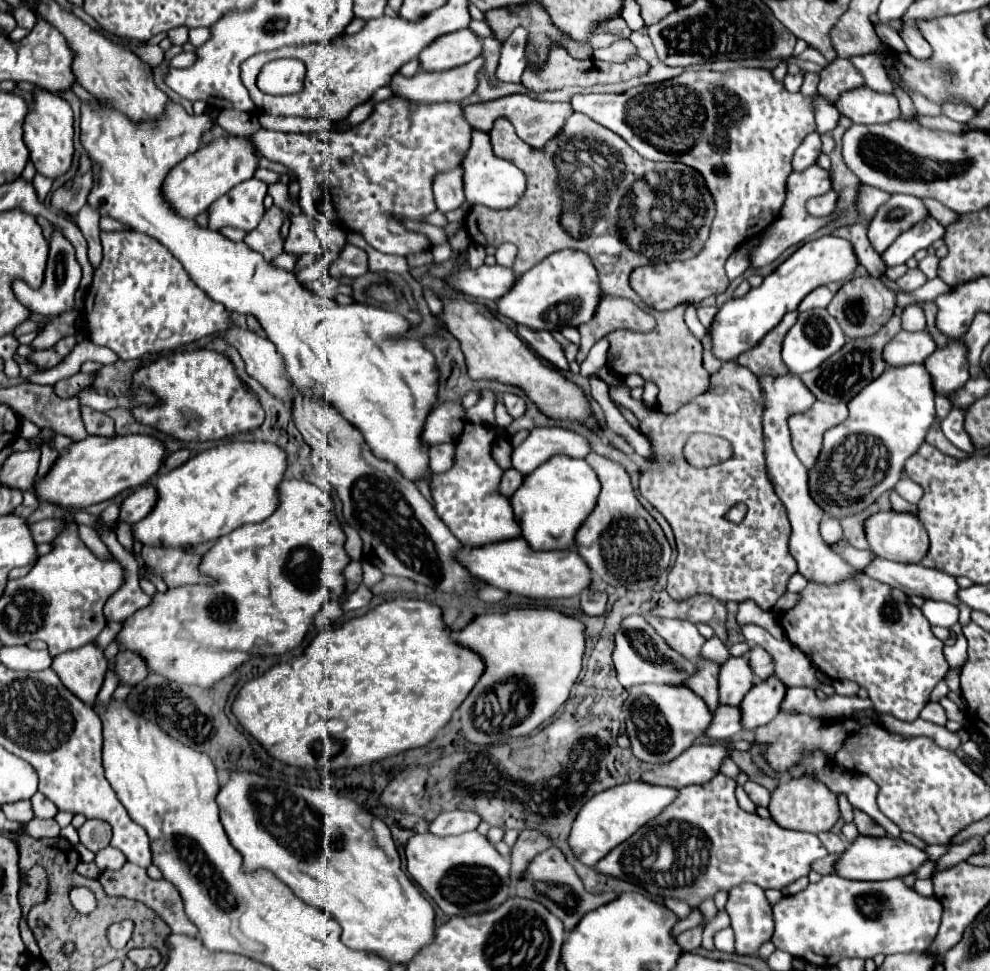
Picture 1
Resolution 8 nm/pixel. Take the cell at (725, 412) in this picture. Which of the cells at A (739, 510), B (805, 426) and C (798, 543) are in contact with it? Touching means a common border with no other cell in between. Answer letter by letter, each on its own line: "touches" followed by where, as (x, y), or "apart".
A: touches (732, 506)
B: apart
C: touches (770, 481)

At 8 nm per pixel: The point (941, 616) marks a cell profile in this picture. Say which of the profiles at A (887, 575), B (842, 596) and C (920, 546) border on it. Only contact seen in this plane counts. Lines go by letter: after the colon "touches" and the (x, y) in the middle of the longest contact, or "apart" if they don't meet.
A: touches (948, 602)
B: touches (925, 617)
C: apart

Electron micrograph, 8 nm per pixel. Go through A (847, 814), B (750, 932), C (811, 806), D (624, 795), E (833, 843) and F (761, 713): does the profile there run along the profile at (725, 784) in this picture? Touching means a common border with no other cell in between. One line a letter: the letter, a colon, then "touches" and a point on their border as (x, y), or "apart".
A: apart
B: touches (747, 882)
C: touches (791, 828)
D: touches (637, 830)
E: touches (822, 843)
F: apart

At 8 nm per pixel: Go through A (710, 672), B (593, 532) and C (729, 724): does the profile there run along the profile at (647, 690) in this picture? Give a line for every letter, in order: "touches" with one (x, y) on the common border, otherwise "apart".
A: touches (700, 696)
B: apart
C: touches (708, 725)

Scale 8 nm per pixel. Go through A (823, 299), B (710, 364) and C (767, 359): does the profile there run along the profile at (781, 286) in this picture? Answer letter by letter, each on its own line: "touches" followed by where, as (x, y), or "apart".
A: touches (808, 294)
B: touches (711, 350)
C: touches (765, 334)

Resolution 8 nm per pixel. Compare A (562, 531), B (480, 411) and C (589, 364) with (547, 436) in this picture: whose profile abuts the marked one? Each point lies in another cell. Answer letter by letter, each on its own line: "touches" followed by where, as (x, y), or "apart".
A: touches (550, 457)
B: apart
C: apart

